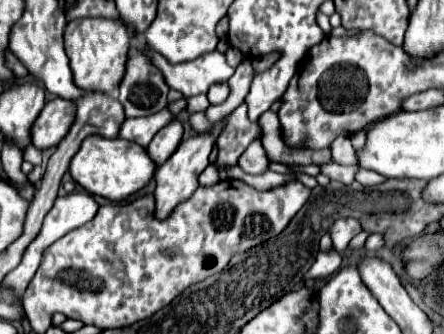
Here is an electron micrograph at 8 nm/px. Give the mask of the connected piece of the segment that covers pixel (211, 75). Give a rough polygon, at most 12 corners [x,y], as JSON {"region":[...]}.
{"region":[[133,33],[133,45],[161,69],[165,83],[185,99],[207,93],[235,71],[219,51],[173,65],[151,53]]}

